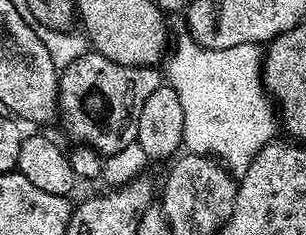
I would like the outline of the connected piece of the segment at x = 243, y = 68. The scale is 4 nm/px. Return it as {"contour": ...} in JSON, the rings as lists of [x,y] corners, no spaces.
{"contour":[[[189,33],[175,36],[175,39],[180,41],[180,82],[176,82],[173,88],[182,100],[185,123],[200,122],[199,153],[214,156],[233,175],[244,174],[246,168],[250,168],[256,151],[273,141],[278,134],[278,114],[262,81],[261,47],[257,44],[234,44],[234,48],[208,50],[199,46]]]}

